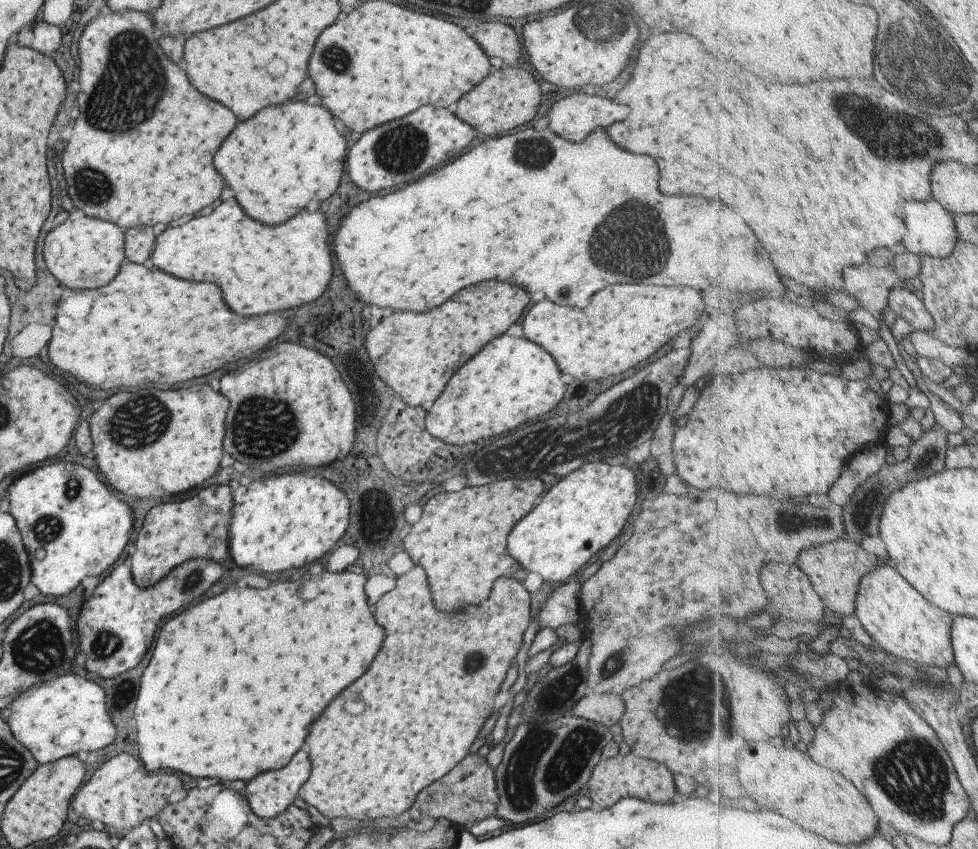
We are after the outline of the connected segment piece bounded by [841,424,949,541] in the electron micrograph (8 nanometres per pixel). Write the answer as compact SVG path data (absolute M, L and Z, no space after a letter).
M937 424L909 448L908 459L903 462L890 460L876 475L862 484L846 508L841 509L844 514L847 537L860 541L865 536L878 536L879 522L882 521L883 508L885 508L887 499L893 492L907 486L910 482L944 471L948 448L947 432Z

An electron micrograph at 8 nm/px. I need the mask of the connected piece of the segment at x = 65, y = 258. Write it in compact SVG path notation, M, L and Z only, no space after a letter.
M71 218L57 225L44 237L42 256L47 270L64 290L96 289L105 286L125 260L124 232L109 221Z

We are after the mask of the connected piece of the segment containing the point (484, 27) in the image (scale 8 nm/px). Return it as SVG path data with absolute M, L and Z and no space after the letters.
M481 22L471 36L489 58L501 58L504 66L513 67L517 64L521 48L515 32L509 26L499 22Z

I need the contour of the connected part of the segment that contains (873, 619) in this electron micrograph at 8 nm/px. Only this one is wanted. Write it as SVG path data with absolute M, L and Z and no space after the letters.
M889 564L864 576L856 600L856 616L870 638L885 651L905 659L944 668L955 665L952 632L953 614L929 602L900 572Z

